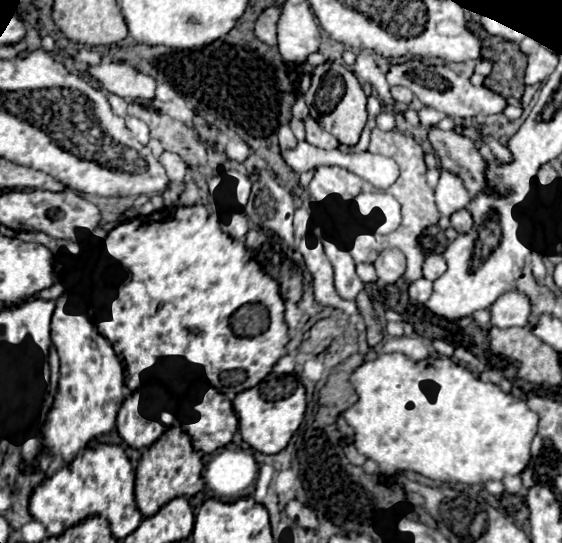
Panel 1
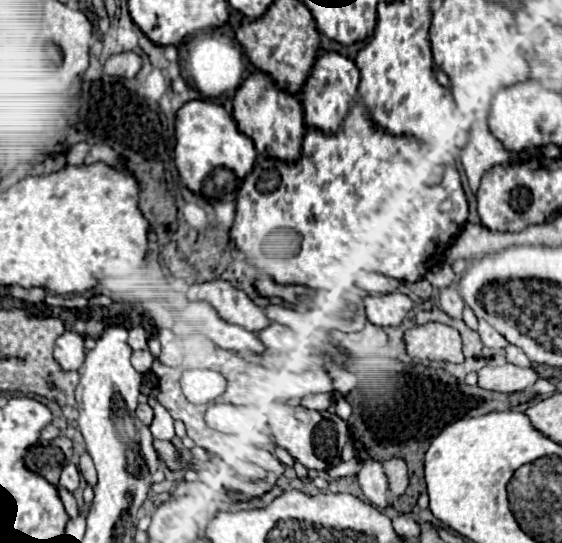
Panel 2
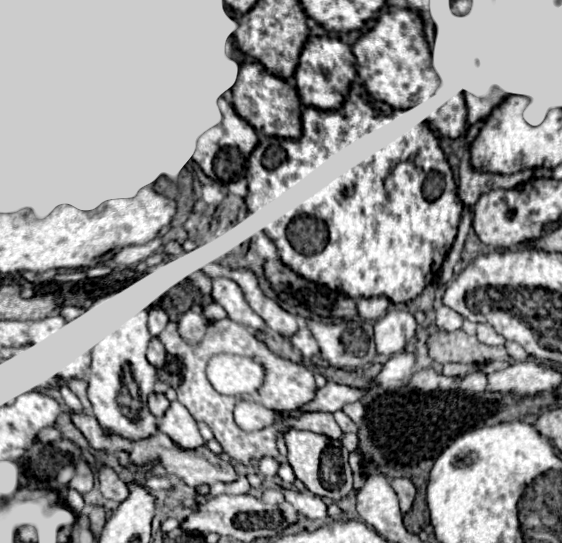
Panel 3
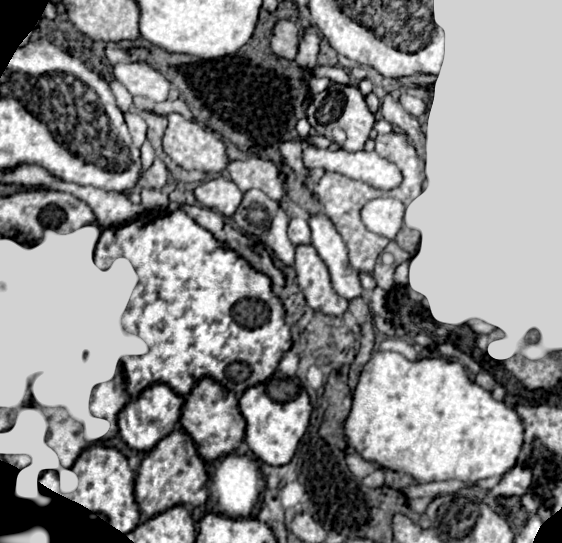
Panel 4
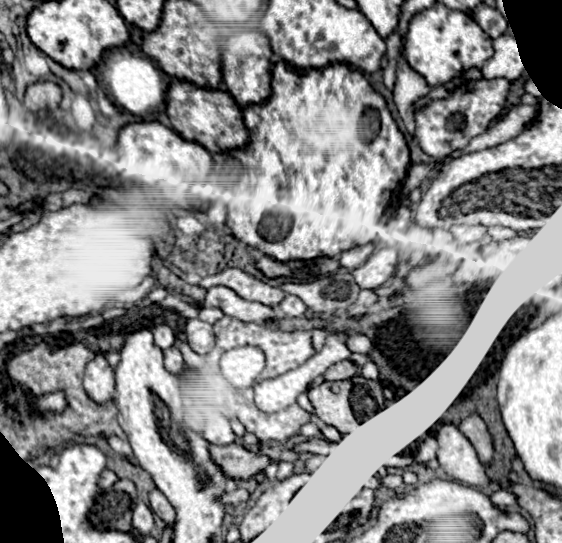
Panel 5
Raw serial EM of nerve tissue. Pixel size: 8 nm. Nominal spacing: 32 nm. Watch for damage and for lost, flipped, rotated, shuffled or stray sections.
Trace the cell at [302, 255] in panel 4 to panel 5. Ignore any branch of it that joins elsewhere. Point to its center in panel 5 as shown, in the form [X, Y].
[247, 286]

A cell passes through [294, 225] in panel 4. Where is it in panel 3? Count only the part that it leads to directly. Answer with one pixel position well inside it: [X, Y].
[304, 343]

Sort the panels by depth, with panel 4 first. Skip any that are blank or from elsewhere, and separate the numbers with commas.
4, 2, 5, 1, 3

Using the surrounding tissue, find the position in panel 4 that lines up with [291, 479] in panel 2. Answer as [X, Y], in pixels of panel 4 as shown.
[380, 83]

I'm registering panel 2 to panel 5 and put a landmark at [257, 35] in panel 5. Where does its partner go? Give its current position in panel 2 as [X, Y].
[353, 67]

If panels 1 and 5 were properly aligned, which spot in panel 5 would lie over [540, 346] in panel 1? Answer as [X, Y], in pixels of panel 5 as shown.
[52, 381]

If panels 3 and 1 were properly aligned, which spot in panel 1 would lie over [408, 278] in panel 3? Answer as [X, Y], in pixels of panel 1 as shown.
[194, 225]

